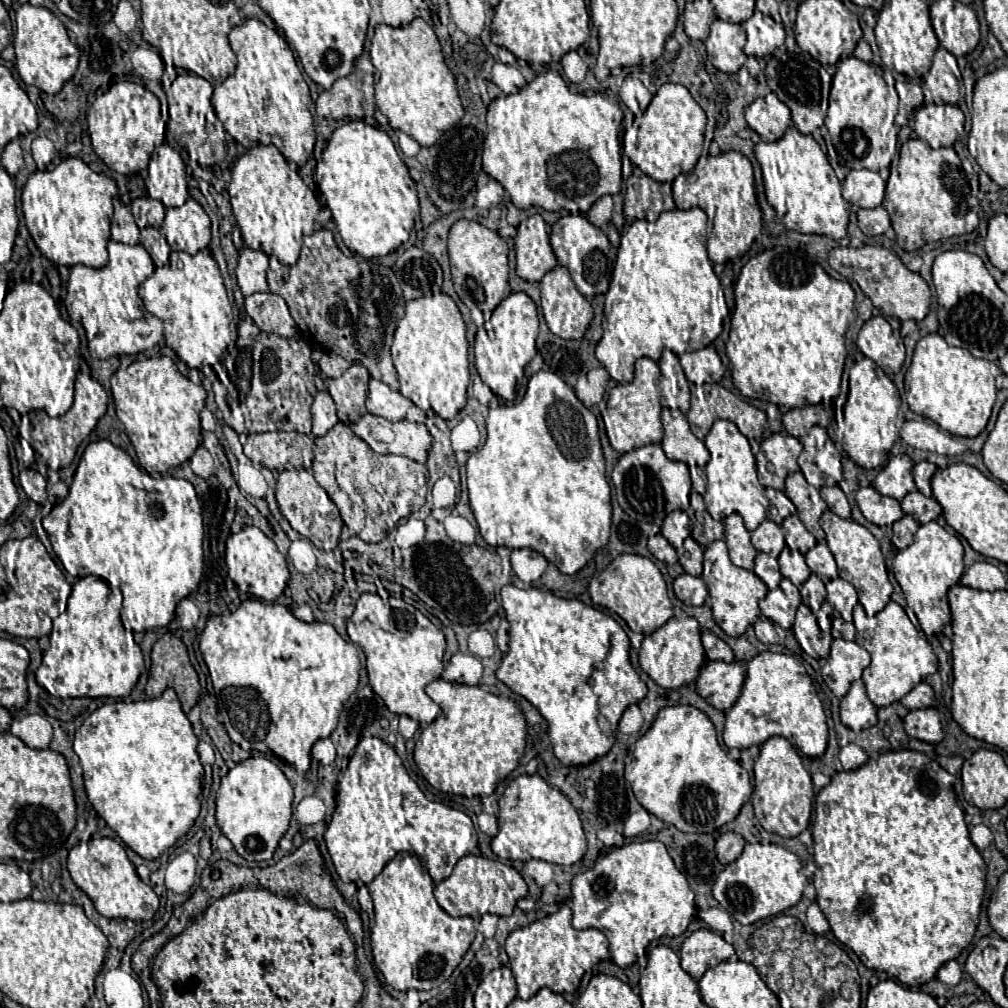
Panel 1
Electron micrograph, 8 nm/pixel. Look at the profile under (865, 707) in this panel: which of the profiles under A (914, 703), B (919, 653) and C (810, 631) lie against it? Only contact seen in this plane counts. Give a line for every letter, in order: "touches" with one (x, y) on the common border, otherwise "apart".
A: apart
B: touches (867, 695)
C: apart

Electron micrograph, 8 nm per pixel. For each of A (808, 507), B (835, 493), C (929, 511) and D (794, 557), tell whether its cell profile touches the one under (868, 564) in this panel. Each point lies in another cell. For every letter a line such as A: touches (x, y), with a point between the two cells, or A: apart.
A: touches (822, 526)
B: touches (838, 515)
C: apart
D: apart

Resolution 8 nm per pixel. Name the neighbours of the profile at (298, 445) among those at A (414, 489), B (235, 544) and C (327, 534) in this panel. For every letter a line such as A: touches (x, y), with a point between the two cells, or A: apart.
A: touches (313, 454)
B: apart
C: touches (294, 469)

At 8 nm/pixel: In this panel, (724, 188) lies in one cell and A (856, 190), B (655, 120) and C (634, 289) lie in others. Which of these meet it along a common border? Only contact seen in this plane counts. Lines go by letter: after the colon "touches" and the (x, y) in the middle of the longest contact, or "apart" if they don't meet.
A: apart
B: touches (686, 173)
C: touches (706, 229)

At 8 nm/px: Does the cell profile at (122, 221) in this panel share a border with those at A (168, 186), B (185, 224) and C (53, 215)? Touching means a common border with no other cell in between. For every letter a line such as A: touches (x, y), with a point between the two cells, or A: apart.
A: apart
B: apart
C: touches (111, 217)

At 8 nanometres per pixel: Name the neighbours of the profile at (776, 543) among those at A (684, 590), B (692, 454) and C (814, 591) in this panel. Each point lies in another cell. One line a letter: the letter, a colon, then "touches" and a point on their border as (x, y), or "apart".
A: apart
B: apart
C: apart

